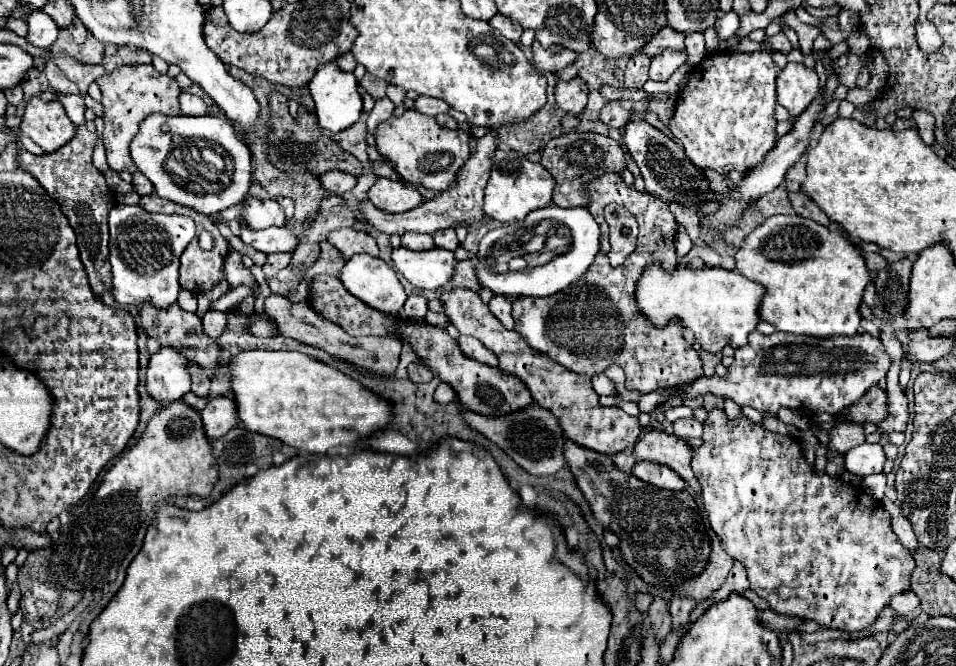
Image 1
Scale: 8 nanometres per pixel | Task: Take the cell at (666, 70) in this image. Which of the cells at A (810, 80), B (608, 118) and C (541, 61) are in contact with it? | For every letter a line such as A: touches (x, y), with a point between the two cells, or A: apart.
A: apart
B: apart
C: apart

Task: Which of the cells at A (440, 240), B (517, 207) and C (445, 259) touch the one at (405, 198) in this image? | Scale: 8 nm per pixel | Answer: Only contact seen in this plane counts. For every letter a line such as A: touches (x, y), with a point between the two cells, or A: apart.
A: apart
B: apart
C: apart

